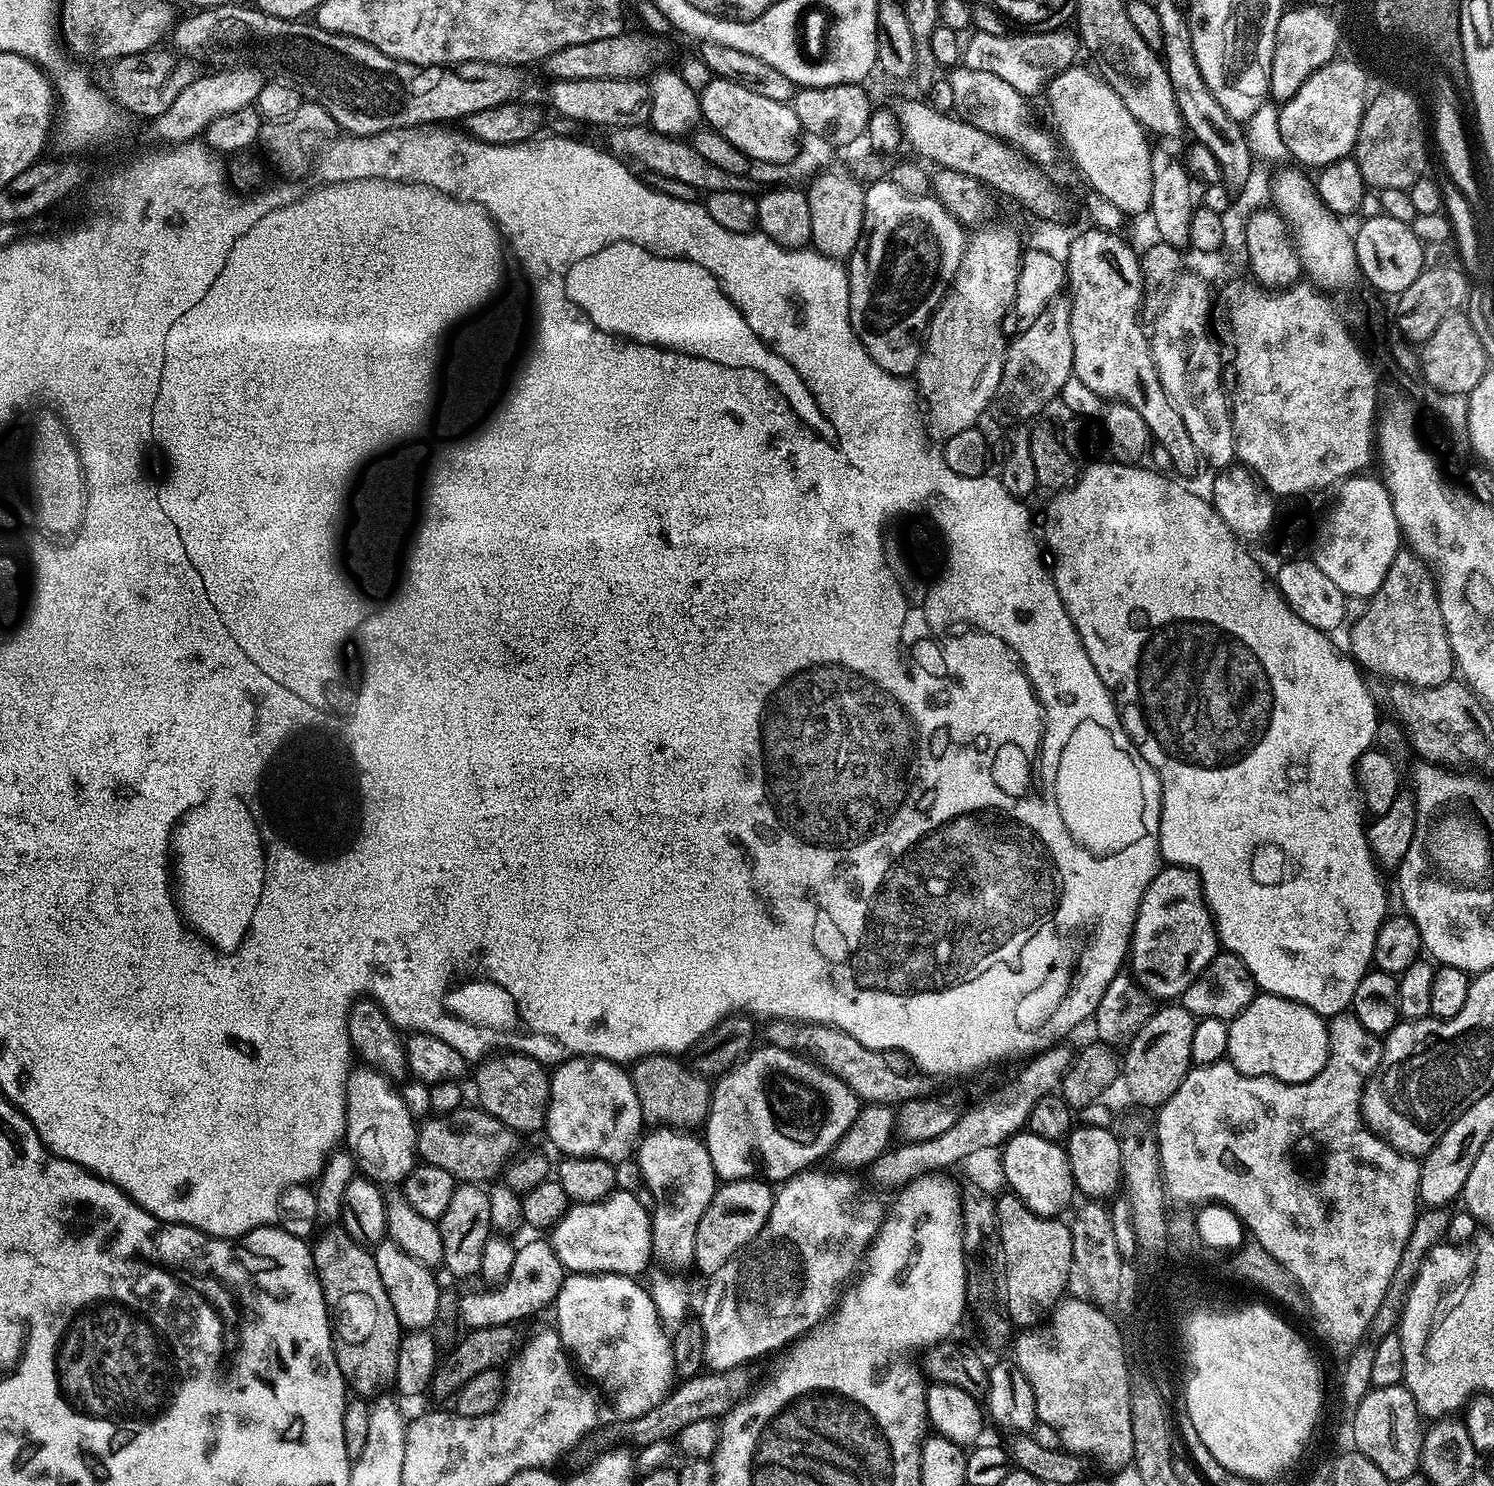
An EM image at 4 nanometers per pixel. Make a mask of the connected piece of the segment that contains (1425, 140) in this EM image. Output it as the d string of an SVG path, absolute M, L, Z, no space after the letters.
M1386 86L1390 88L1384 88L1376 97L1373 95L1371 99L1367 101L1364 113L1362 114L1362 122L1358 126L1358 138L1356 139L1356 146L1354 149L1354 159L1358 162L1358 170L1362 172L1362 178L1365 185L1372 190L1407 190L1414 186L1414 182L1418 182L1421 176L1425 175L1429 171L1428 169L1428 144L1430 148L1430 140L1426 135L1424 137L1424 116L1420 113L1421 101L1417 99L1415 95L1408 88L1404 86Z

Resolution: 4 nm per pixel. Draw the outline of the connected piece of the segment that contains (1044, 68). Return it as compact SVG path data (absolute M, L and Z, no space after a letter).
M977 30L973 31L962 48L963 67L994 74L1002 78L1002 82L1010 82L1010 86L1014 86L1014 90L1018 90L1025 98L1032 98L1036 91L1039 93L1045 87L1049 78L1077 63L1078 44L1073 37L1072 39L1054 38L1055 36L1046 34L1031 36L1034 37L1014 38L1009 35L998 37Z

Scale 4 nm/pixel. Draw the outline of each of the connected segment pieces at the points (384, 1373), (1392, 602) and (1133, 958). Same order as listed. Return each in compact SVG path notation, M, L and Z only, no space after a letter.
M328 1226L311 1245L312 1261L318 1274L318 1282L324 1291L324 1301L331 1317L332 1345L336 1347L338 1370L342 1370L345 1385L353 1393L368 1398L377 1391L383 1380L395 1381L398 1366L398 1346L402 1329L394 1314L394 1306L390 1306L390 1298L386 1294L386 1286L382 1286L382 1278L378 1275L378 1266L374 1262L372 1252L365 1245L345 1232L343 1227Z
M1400 550L1381 588L1366 605L1364 616L1358 617L1352 628L1350 649L1363 669L1370 668L1391 681L1401 680L1415 688L1442 686L1453 679L1452 647L1440 609L1438 584L1425 561L1411 551Z
M1169 864L1159 869L1139 903L1129 937L1128 966L1137 987L1154 1000L1177 999L1219 950L1216 927L1196 872Z

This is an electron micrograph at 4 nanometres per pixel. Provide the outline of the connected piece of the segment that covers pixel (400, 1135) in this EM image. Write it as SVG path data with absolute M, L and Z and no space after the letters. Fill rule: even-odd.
M372 1066L353 1067L344 1083L347 1151L356 1158L359 1171L381 1186L399 1185L416 1167L417 1121L406 1110L393 1081ZM393 1084L393 1088L392 1088Z

